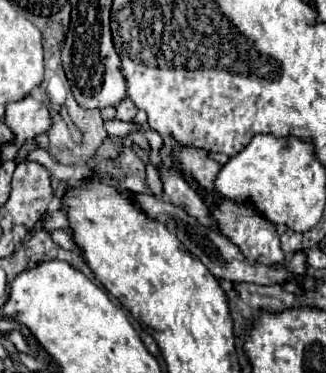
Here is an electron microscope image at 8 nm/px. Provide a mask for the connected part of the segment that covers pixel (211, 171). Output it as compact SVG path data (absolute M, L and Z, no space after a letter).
M181 147L173 165L181 167L185 173L197 179L197 183L207 191L213 191L213 181L221 169L221 165L209 159L203 149L195 149L195 147Z

